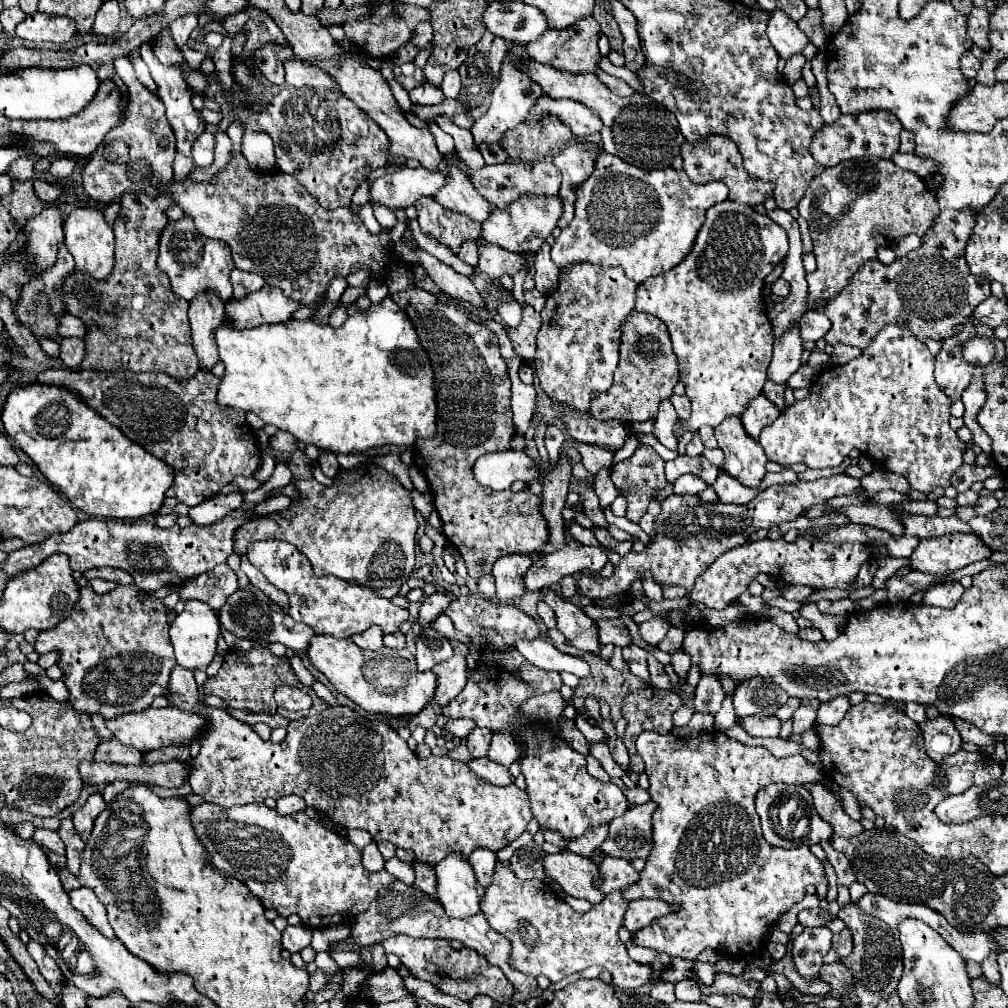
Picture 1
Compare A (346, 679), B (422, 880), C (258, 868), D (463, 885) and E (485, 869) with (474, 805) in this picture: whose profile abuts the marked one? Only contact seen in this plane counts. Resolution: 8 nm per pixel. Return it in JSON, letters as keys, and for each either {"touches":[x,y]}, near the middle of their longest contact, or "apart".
{"A":{"touches":[379,716]},"B":{"touches":[425,862]},"C":{"touches":[235,805]},"D":{"touches":[451,853]},"E":{"touches":[482,847]}}

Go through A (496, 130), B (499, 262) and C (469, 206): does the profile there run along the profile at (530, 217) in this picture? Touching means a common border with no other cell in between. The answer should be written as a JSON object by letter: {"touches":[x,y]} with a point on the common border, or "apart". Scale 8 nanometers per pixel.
{"A":"apart","B":{"touches":[502,248]},"C":{"touches":[488,217]}}

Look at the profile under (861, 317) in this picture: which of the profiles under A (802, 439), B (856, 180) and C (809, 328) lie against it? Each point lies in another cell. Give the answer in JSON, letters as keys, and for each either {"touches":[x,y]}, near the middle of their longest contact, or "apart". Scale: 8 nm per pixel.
{"A":{"touches":[898,325]},"B":{"touches":[850,279]},"C":{"touches":[828,319]}}

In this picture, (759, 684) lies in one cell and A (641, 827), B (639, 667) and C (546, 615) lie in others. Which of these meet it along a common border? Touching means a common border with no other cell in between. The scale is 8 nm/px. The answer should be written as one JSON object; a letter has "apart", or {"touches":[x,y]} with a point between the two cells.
{"A":"apart","B":"apart","C":"apart"}

